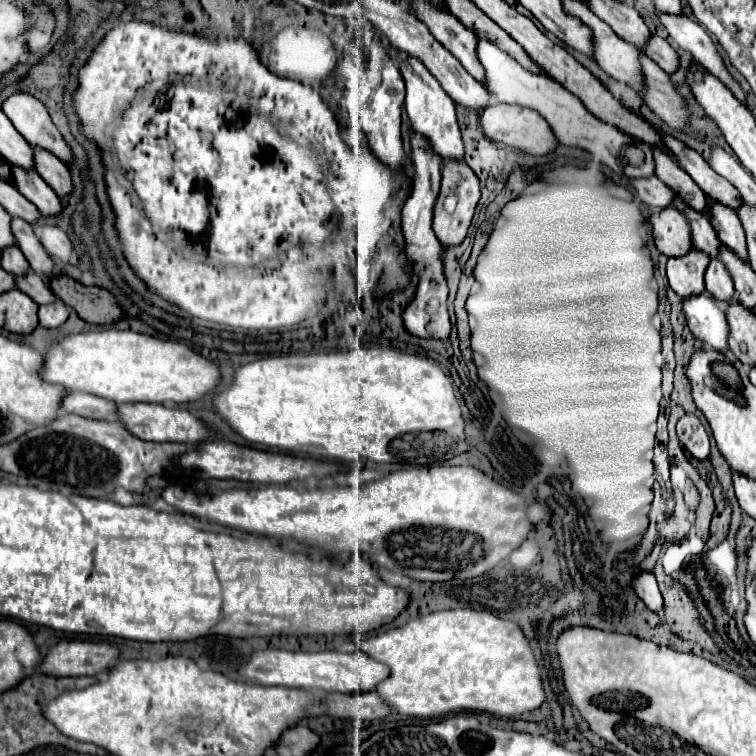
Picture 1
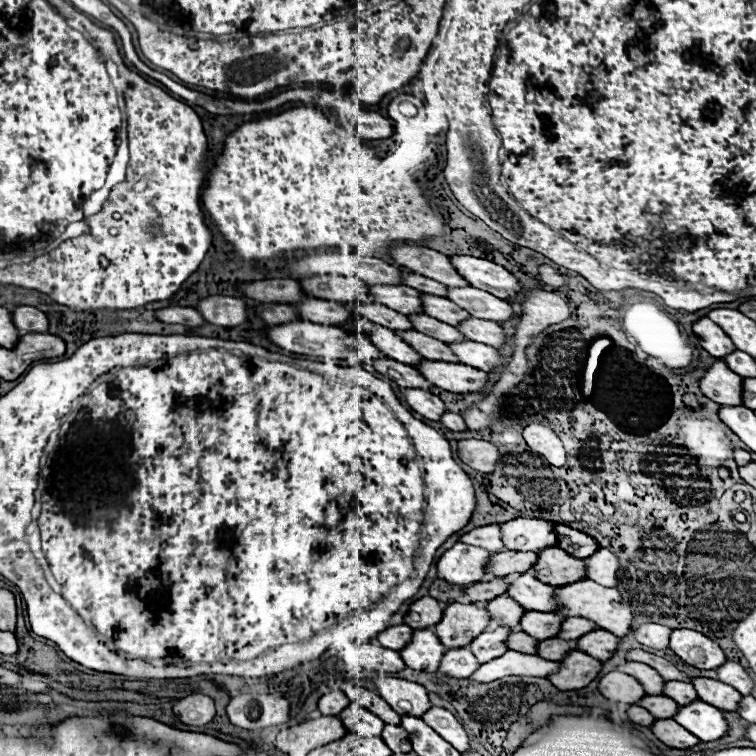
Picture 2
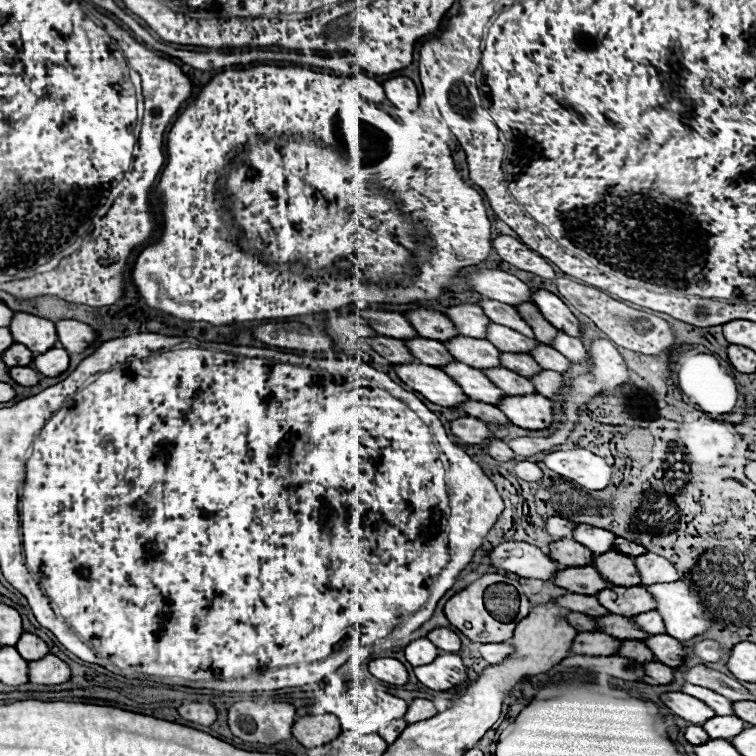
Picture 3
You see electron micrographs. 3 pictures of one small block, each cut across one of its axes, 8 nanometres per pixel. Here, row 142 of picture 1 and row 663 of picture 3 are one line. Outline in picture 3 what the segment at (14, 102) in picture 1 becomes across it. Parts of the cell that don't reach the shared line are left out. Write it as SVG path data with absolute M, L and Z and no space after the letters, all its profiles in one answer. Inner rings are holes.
M48 654L42 660L28 662L28 668L30 668L30 682L34 684L64 684L72 676L70 666L54 654Z

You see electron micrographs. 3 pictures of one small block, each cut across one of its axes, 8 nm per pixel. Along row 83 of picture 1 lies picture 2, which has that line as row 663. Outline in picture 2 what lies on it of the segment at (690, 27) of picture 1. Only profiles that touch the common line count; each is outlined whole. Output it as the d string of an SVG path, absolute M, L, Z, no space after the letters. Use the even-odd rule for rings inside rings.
M724 662L722 666L716 668L716 672L718 672L720 682L734 686L740 694L750 694L752 678L748 676L748 672L738 662Z

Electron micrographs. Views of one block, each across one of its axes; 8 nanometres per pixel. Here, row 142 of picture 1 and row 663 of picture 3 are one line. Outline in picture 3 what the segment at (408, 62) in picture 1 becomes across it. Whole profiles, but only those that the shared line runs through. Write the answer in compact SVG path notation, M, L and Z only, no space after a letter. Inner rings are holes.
M448 652L440 654L430 664L416 666L414 674L424 686L438 690L438 692L446 692L446 690L452 690L452 688L468 682L468 674L466 674L466 668L464 668L460 656L448 654Z

